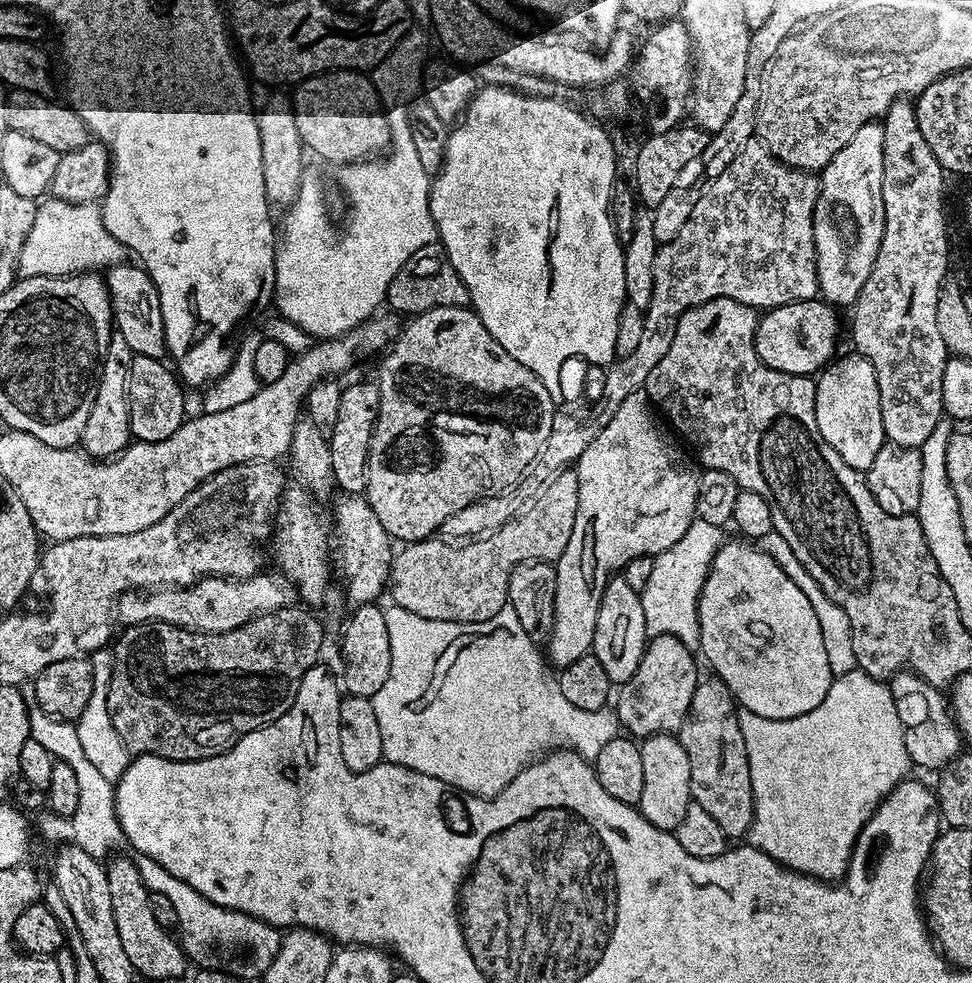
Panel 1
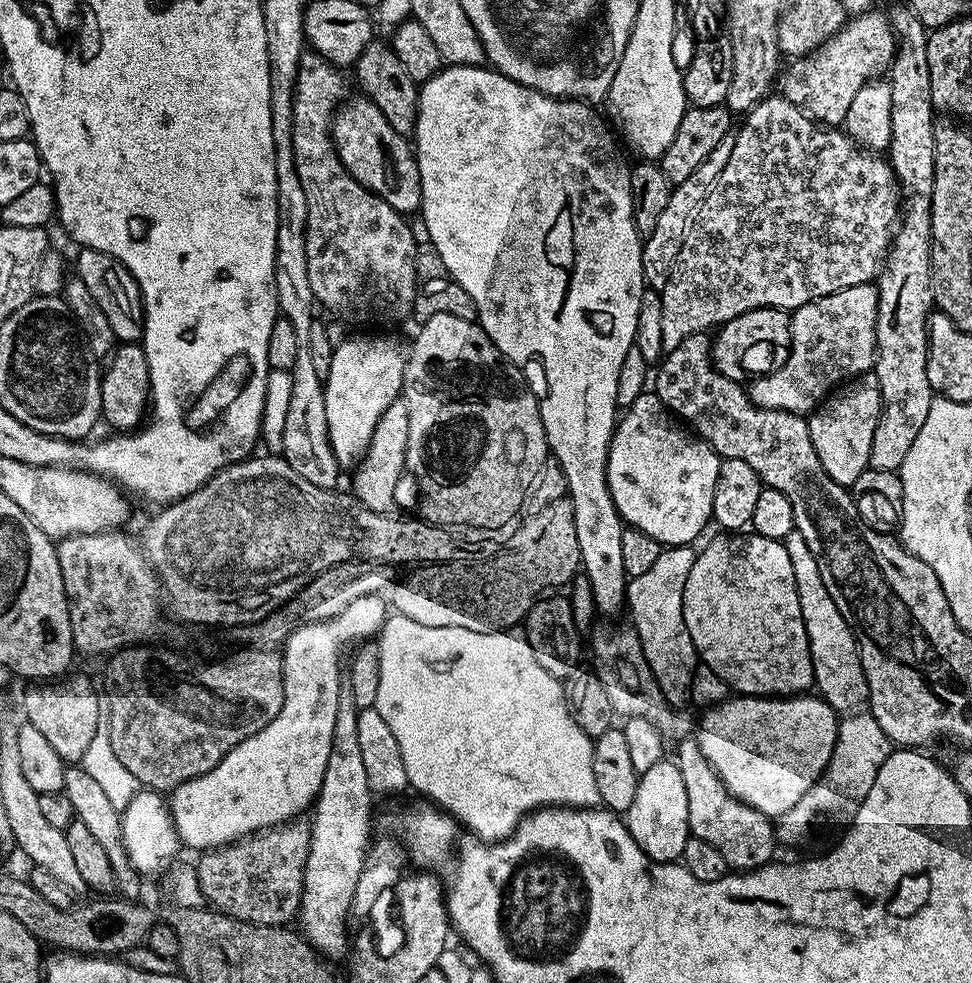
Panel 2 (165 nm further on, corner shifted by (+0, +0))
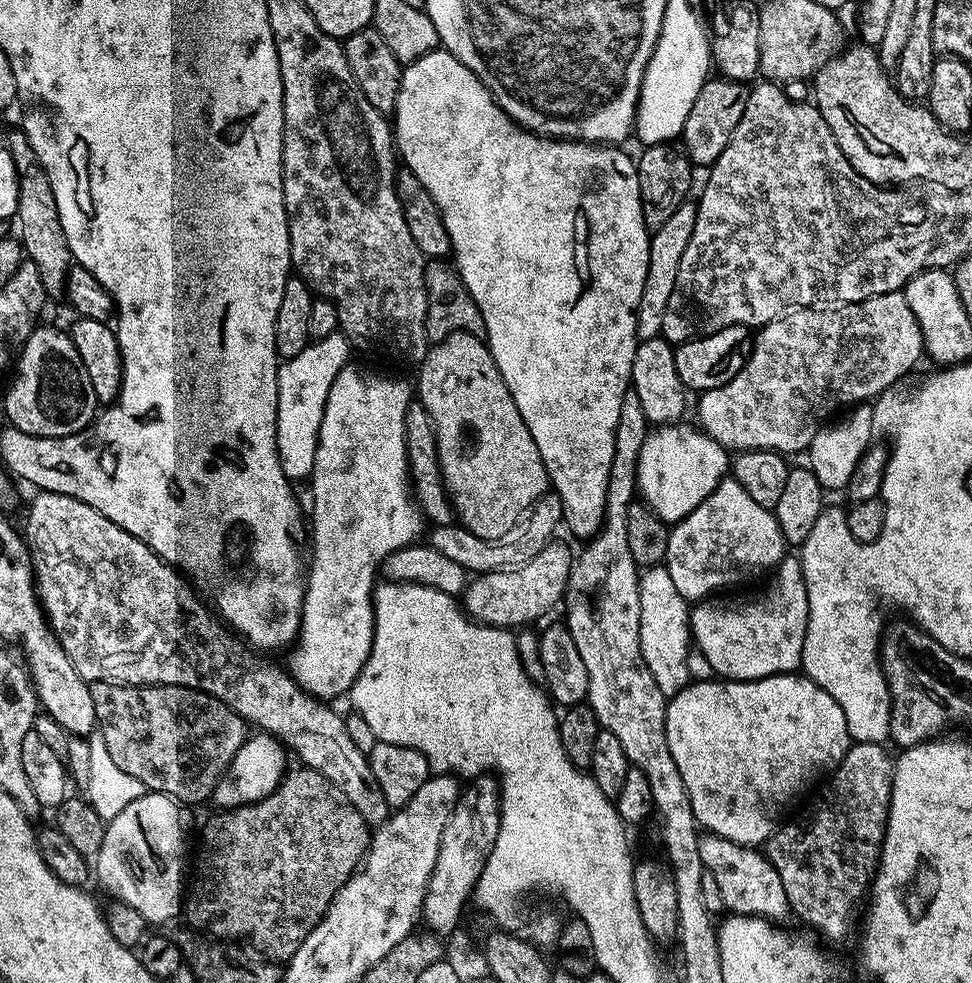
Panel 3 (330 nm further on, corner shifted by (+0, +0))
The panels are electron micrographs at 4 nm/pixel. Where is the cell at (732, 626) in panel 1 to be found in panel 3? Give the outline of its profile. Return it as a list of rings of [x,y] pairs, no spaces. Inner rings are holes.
[[[792,554],[785,555],[776,565],[772,578],[760,600],[744,600],[741,604],[735,604],[732,600],[705,598],[691,609],[691,639],[699,652],[706,654],[706,662],[710,662],[717,677],[724,680],[761,680],[767,676],[792,674],[801,667],[810,602],[806,598],[806,578],[802,574],[799,559]]]

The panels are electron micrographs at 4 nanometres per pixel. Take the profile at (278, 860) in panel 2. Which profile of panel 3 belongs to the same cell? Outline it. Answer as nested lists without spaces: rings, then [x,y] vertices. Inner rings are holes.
[[[303,766],[285,771],[280,785],[266,798],[213,813],[200,832],[200,857],[196,860],[200,881],[193,888],[191,885],[186,900],[186,916],[188,912],[193,924],[189,925],[196,930],[208,927],[216,938],[245,936],[261,956],[273,962],[291,960],[306,934],[318,926],[338,890],[360,867],[368,852],[370,825],[330,778]]]

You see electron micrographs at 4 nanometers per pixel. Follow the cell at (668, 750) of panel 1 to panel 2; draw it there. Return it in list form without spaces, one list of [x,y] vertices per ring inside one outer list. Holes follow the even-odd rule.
[[[659,760],[641,773],[633,805],[624,813],[624,821],[631,837],[653,863],[675,863],[684,855],[689,830],[689,806],[682,772],[675,761]]]

